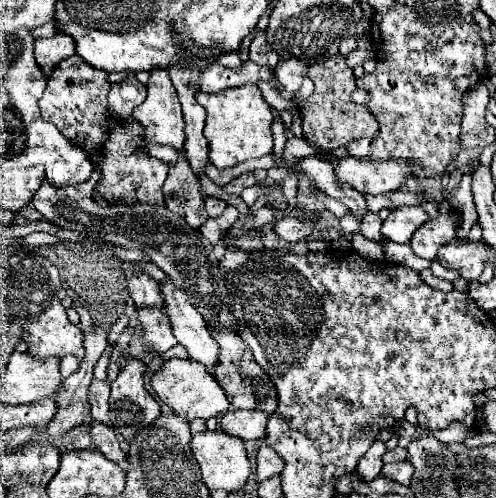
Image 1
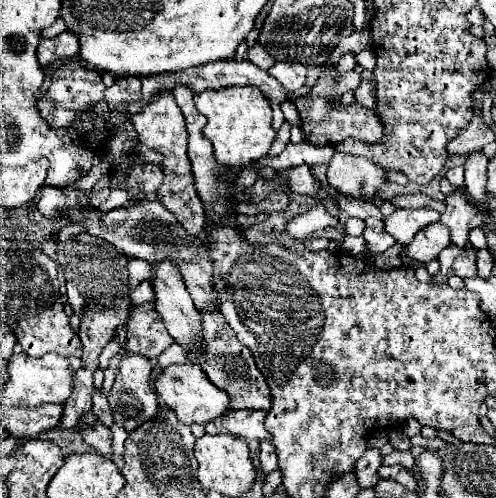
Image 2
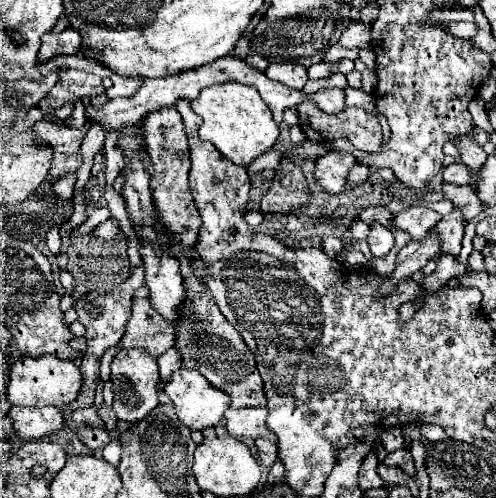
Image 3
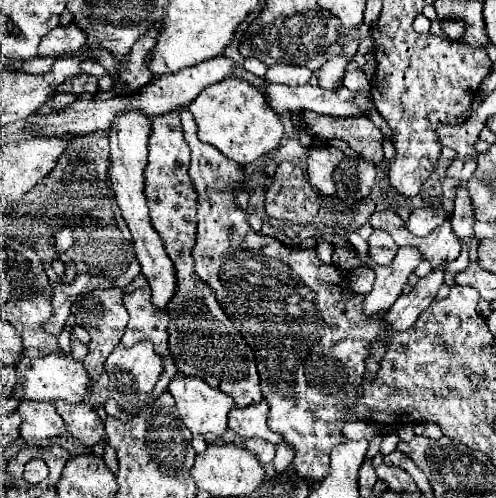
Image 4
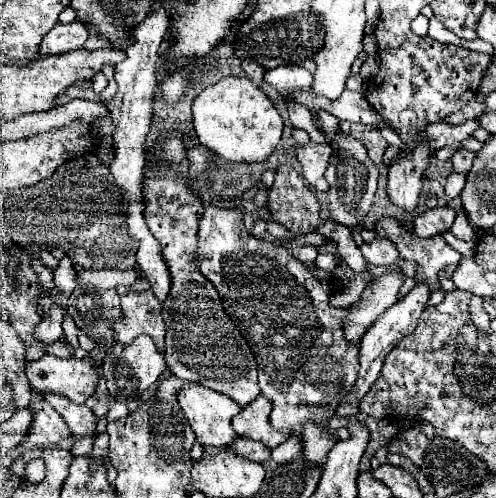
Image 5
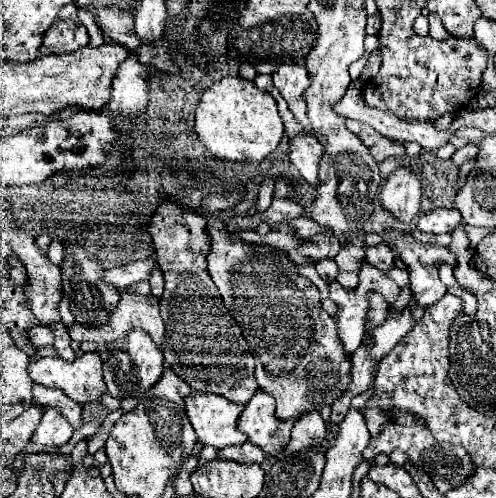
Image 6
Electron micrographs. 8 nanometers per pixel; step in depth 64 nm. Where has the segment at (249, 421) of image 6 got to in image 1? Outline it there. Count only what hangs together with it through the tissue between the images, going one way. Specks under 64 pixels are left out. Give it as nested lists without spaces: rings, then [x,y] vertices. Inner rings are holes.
[[[228,410],[220,416],[220,428],[244,442],[254,442],[264,438],[268,414],[260,410]]]

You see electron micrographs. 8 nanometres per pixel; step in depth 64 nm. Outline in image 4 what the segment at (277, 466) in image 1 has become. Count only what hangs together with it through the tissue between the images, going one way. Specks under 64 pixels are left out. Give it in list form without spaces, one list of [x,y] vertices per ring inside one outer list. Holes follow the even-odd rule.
[[[248,438],[246,440],[246,448],[250,452],[254,452],[254,456],[258,458],[260,464],[268,464],[274,460],[274,454],[276,454],[276,446],[274,444],[268,444],[260,438]]]

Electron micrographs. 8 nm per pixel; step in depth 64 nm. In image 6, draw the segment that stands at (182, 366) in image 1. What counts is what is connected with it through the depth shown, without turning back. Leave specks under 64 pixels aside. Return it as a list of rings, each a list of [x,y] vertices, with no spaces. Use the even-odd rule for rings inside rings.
[[[194,392],[184,398],[186,414],[196,430],[198,442],[204,446],[214,446],[222,450],[230,444],[242,444],[248,438],[236,428],[236,418],[244,410],[242,404],[234,404],[224,400],[224,396],[216,396],[210,392]]]

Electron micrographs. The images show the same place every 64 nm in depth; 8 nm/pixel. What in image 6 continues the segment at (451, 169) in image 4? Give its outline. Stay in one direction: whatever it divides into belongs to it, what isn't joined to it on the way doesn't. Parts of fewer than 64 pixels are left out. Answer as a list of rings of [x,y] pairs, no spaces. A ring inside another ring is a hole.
[[[468,144],[468,146],[464,146],[464,148],[460,148],[460,150],[456,150],[456,152],[454,152],[452,162],[454,162],[454,164],[460,168],[462,164],[466,164],[466,162],[474,160],[474,158],[476,158],[476,154],[478,154],[478,146]]]

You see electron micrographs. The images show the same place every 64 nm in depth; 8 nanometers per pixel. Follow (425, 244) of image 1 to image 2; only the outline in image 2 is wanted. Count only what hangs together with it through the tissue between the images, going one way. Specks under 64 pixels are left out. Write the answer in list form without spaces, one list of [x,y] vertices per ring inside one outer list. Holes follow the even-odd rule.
[[[436,222],[436,224],[428,224],[428,228],[424,228],[424,232],[418,232],[406,250],[408,250],[410,258],[430,262],[448,244],[450,244],[448,228],[444,228],[444,224],[440,224],[440,222]]]

